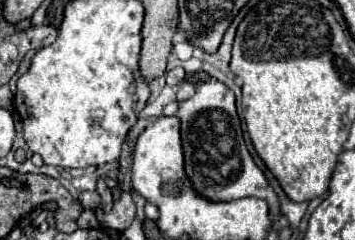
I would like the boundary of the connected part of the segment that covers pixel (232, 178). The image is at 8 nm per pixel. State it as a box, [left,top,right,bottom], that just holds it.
[178,82,280,214]

